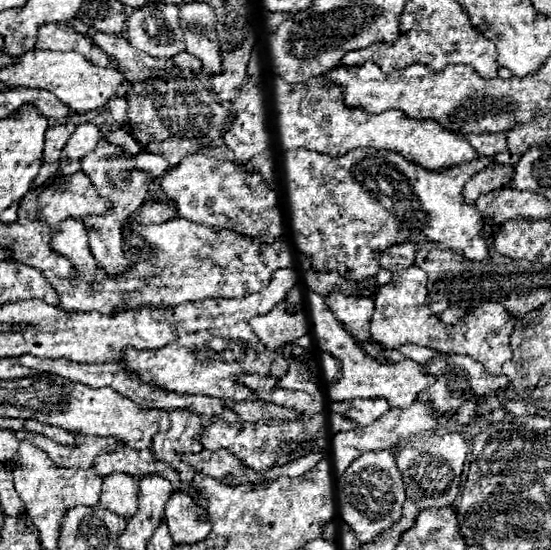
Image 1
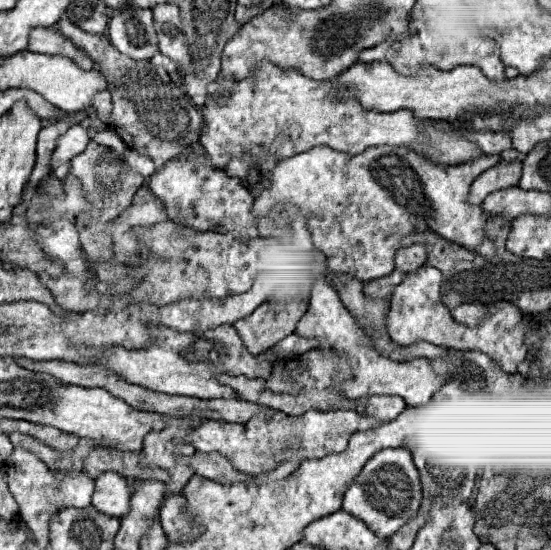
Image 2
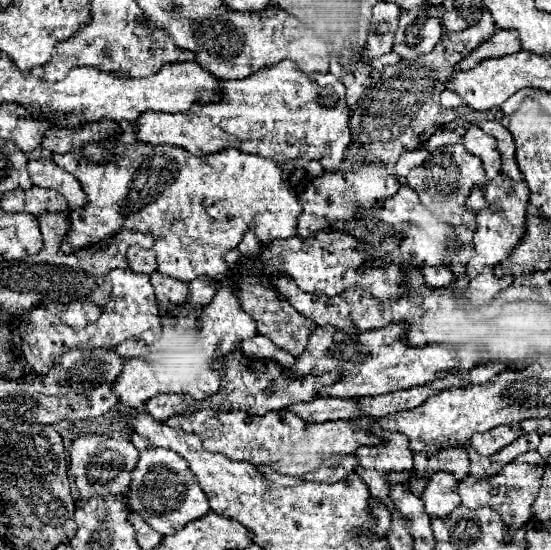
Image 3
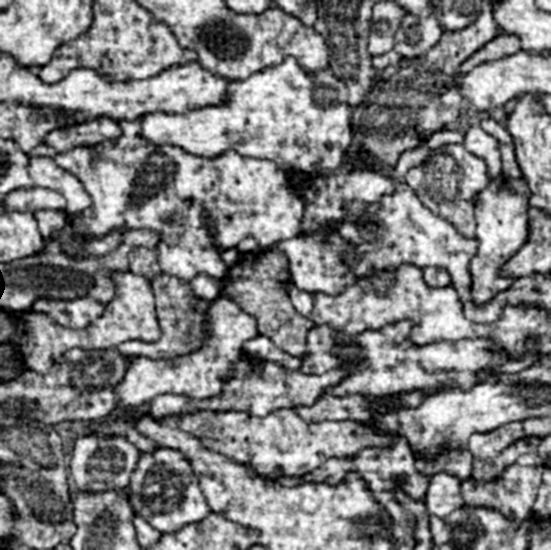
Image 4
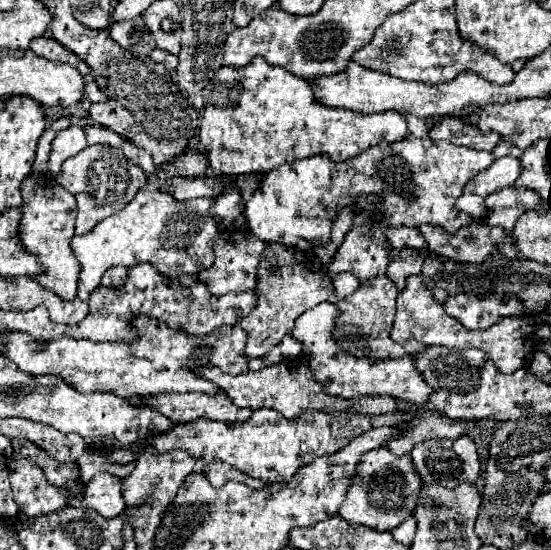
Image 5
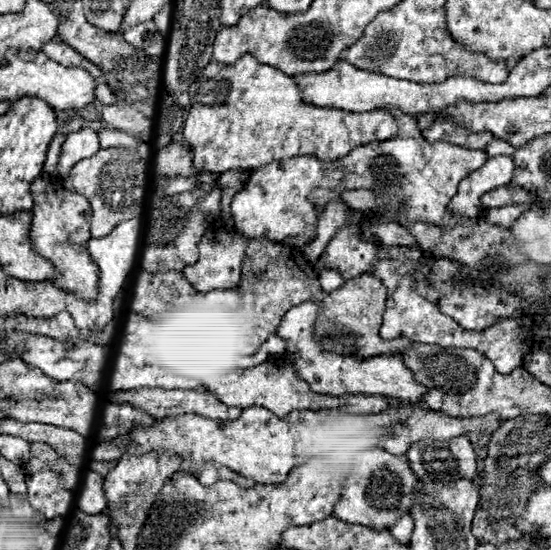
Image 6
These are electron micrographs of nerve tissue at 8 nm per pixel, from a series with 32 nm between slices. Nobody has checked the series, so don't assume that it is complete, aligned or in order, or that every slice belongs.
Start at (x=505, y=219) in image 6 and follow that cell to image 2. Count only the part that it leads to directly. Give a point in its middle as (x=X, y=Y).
(x=536, y=287)

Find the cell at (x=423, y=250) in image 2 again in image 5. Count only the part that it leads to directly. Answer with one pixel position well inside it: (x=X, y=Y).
(x=405, y=263)

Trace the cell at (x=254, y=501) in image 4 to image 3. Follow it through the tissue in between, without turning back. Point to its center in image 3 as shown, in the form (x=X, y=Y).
(x=319, y=530)

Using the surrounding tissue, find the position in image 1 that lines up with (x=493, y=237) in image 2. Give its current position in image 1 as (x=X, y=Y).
(x=483, y=238)

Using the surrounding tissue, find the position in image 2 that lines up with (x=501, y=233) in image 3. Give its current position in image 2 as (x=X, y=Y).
(x=49, y=233)

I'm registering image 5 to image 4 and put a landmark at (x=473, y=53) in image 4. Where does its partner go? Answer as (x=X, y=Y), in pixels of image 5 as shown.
(x=77, y=53)

